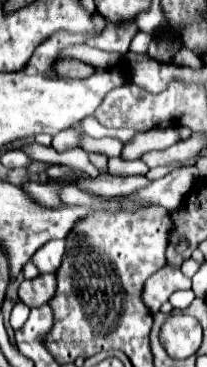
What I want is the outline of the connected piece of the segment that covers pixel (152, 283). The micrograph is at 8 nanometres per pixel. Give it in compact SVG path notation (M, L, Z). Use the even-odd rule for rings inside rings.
M165 265L157 273L153 273L143 287L143 303L151 313L157 313L163 303L171 297L171 293L179 289L191 289L191 279L171 265Z

